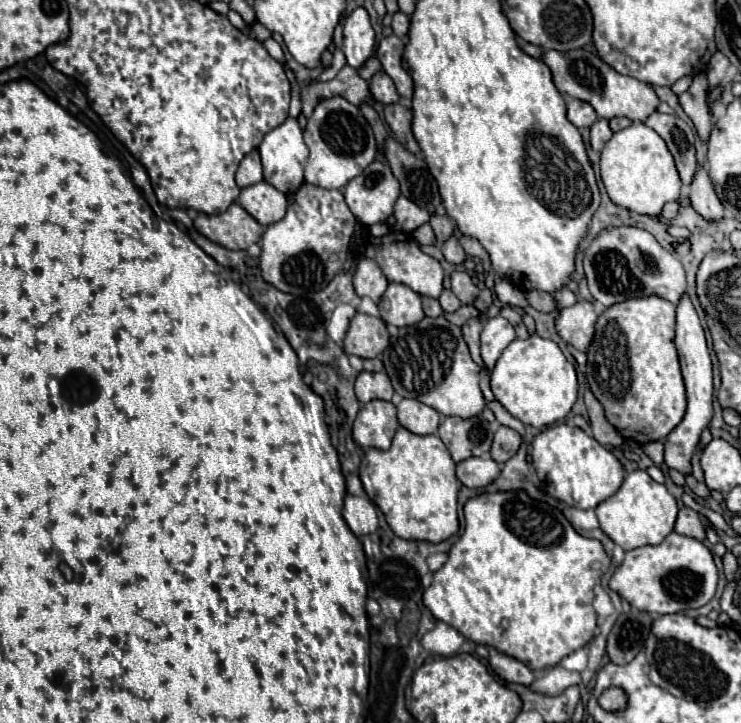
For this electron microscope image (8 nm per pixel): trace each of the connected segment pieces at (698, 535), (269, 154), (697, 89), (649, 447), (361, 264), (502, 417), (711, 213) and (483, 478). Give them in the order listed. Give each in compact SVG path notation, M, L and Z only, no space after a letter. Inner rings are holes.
M683 506L679 510L679 516L677 516L677 522L675 522L675 532L677 534L683 534L683 536L689 536L689 538L695 538L699 542L705 540L705 528L699 520L699 514L687 506Z
M287 118L283 124L279 124L269 134L265 134L265 138L259 146L259 154L261 154L261 162L263 162L265 182L275 186L279 192L283 192L283 194L297 192L299 186L305 182L303 168L305 168L305 162L309 156L309 148L303 142L303 134L301 134L301 128L295 118Z
M699 72L693 76L691 88L679 96L679 104L681 104L683 112L693 120L693 124L703 140L709 138L709 132L713 128L713 120L711 120L711 116L707 112L707 104L705 104L707 84L709 84L707 74Z
M655 440L655 442L647 442L645 446L643 446L643 450L645 450L645 454L653 460L653 464L663 464L663 442L659 442L659 440Z
M359 260L353 274L353 286L359 298L371 298L377 304L387 290L387 278L373 260Z
M496 400L487 404L495 415L496 420L504 426L513 428L521 434L522 437L525 435L525 426L520 420L513 418Z
M697 166L695 180L691 182L691 206L699 216L703 216L707 222L721 222L723 220L723 206L719 204L719 198L715 196L713 184L705 172L705 168Z
M477 456L463 460L463 464L457 464L457 478L467 488L485 488L495 482L499 474L499 464L495 464L495 460L491 460L489 456Z

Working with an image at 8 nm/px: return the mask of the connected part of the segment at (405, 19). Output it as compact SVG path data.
M395 12L395 14L393 14L393 24L391 24L391 28L393 28L395 36L405 38L405 34L407 34L407 30L409 30L409 16L403 14L403 12Z

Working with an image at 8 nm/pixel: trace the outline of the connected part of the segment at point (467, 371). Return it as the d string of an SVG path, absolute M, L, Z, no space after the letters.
M443 316L423 318L415 326L399 328L397 334L391 336L381 360L395 392L403 398L419 400L443 416L459 418L479 416L485 408L485 398L479 388L481 368L471 360L461 328L453 326Z

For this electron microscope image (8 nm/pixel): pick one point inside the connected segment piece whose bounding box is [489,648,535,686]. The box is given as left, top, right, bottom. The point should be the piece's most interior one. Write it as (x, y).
(507, 668)

